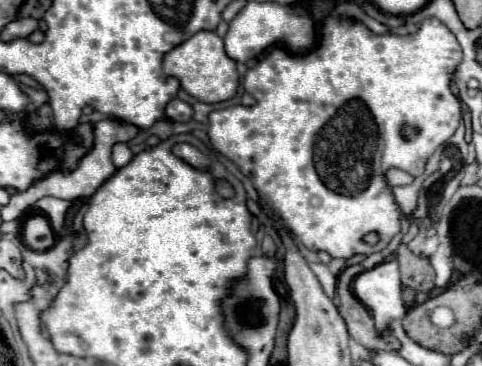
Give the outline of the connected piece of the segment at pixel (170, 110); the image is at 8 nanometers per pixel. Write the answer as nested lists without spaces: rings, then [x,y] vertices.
[[[172,99],[168,105],[166,105],[166,117],[172,119],[172,121],[180,121],[180,123],[188,123],[192,121],[192,115],[194,115],[194,109],[180,101],[180,99]]]

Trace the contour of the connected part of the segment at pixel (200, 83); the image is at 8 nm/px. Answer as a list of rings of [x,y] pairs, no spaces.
[[[200,31],[174,47],[164,57],[164,73],[176,77],[182,89],[204,103],[220,103],[228,101],[238,91],[238,71],[236,61],[230,59],[224,51],[224,41],[212,31]]]

